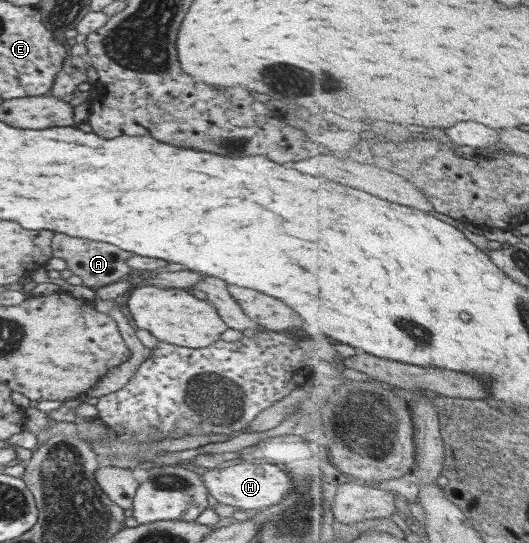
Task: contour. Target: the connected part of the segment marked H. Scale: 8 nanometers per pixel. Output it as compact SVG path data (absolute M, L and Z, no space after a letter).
M235 462L230 464L224 464L221 469L211 469L207 470L203 475L202 479L204 486L206 487L209 495L215 498L216 502L219 504L225 504L236 509L263 509L263 507L271 507L275 503L279 503L287 491L291 489L291 479L285 471L281 471L281 468L277 465L269 465L269 462L259 465L259 463L239 463L237 465Z

